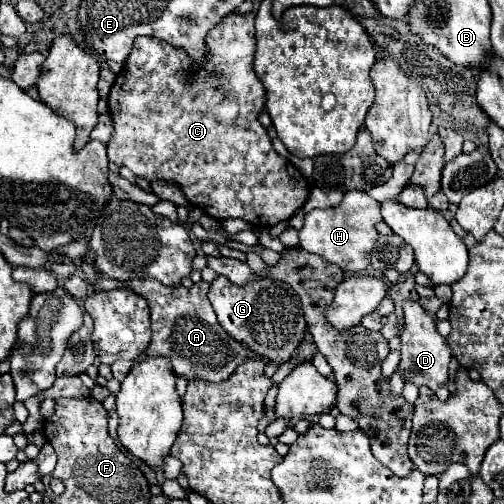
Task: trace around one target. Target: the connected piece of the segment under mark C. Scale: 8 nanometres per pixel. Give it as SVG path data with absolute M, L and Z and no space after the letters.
M229 13L227 17L223 17L205 37L205 45L207 45L207 61L201 63L199 67L195 63L191 63L191 57L187 55L185 49L177 49L173 45L169 45L167 41L161 41L157 37L137 37L133 43L133 49L127 57L127 61L123 63L123 71L115 77L113 89L109 93L109 115L113 117L115 123L115 131L111 141L107 143L107 157L111 163L115 163L117 167L127 167L131 169L137 177L143 177L147 181L155 181L155 179L163 179L163 181L171 181L177 183L185 197L189 199L191 205L199 207L205 215L223 221L229 217L239 217L247 223L251 223L253 227L273 227L275 223L283 221L283 219L291 219L307 201L309 195L309 185L307 179L301 175L301 171L287 161L285 157L281 157L273 145L271 139L267 135L267 129L259 123L259 113L265 107L265 89L261 85L261 81L257 79L255 71L253 71L253 57L255 57L255 13Z

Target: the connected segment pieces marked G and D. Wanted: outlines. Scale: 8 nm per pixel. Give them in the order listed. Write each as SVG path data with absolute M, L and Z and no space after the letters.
M217 277L209 289L209 301L219 317L221 327L237 341L249 345L249 349L261 353L269 361L289 361L297 345L305 337L307 323L297 293L283 281L261 279L251 281L245 287L233 285L227 277Z
M405 301L403 303L403 327L401 327L401 361L399 361L399 371L405 383L413 383L417 387L427 385L429 389L435 391L435 395L445 401L449 397L449 345L443 335L439 335L435 321L429 313L423 311L423 307L417 301Z

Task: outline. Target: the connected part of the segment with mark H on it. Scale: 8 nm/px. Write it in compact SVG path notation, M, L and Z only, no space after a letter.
M347 191L343 201L331 209L313 209L305 215L303 229L299 231L299 245L323 257L329 263L339 265L343 271L357 273L369 267L371 249L377 241L375 223L381 221L381 203L365 195L363 191Z

